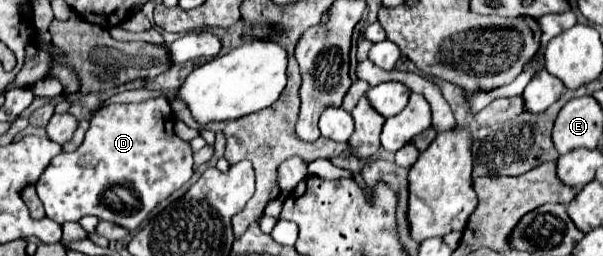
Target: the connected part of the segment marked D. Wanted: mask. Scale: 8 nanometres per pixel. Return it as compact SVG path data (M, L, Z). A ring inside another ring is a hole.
M164 97L144 103L106 105L96 111L90 119L90 129L86 131L82 145L72 153L62 151L56 155L36 185L36 193L46 209L46 217L62 225L66 221L80 221L84 215L96 215L98 219L118 223L130 231L138 229L160 201L170 197L192 177L192 147L190 143L184 143L180 137L176 137L172 127L174 113ZM118 189L126 189L132 195L132 201L128 203L118 197Z

